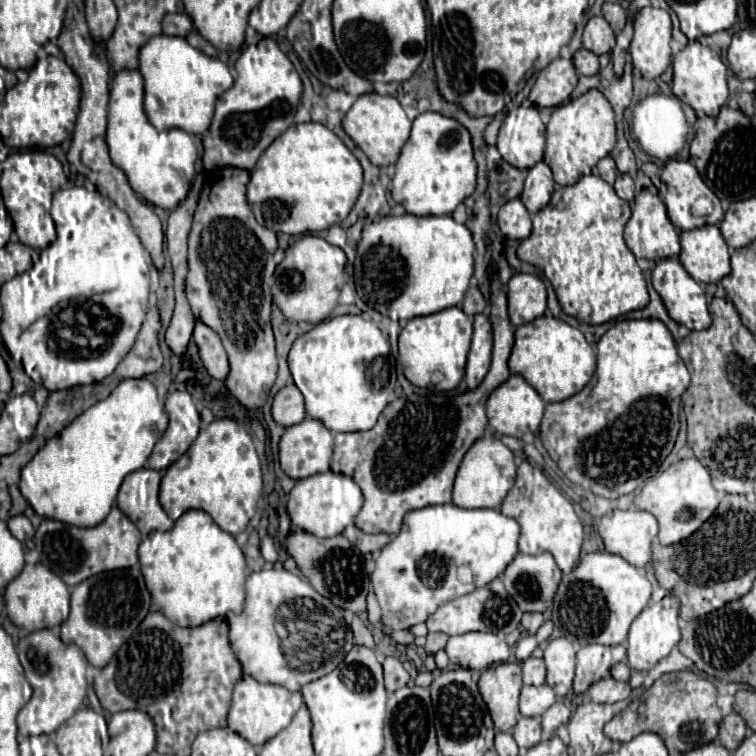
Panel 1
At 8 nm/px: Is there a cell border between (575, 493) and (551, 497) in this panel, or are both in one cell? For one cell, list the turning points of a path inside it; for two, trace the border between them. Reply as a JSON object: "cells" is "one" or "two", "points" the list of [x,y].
{"cells":"two","points":[[530,463],[530,465],[538,467],[542,471],[542,475],[572,503],[578,519],[582,521],[582,531],[584,531],[582,547],[580,548]]}

